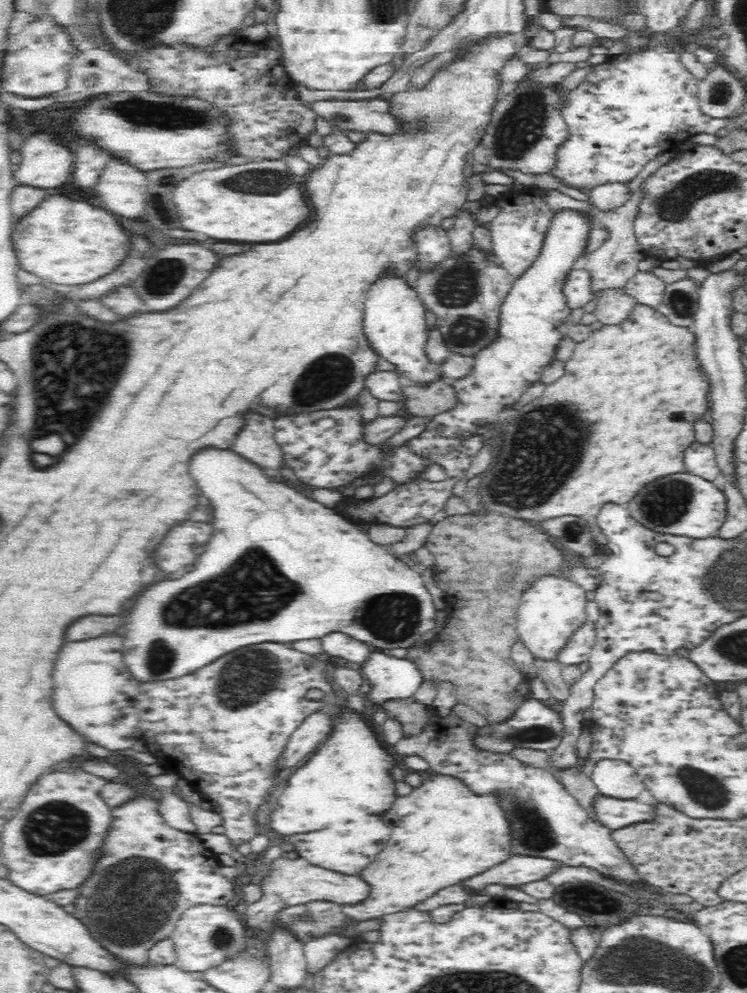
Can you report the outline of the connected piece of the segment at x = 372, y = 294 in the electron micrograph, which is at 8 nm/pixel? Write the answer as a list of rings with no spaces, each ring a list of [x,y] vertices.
[[[387,276],[370,288],[365,302],[362,332],[369,348],[378,359],[394,366],[393,373],[402,384],[415,385],[418,382],[432,382],[442,378],[439,365],[432,362],[426,354],[426,308],[417,297],[415,290],[410,288],[404,278]]]

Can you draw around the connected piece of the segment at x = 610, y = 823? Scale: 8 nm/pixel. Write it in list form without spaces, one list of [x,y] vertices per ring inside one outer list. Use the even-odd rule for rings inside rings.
[[[600,797],[596,801],[596,815],[608,829],[620,830],[638,822],[654,822],[656,805],[644,804],[638,800],[618,800]]]

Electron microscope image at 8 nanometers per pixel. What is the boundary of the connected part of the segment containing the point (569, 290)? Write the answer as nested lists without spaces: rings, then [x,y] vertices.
[[[581,266],[570,269],[565,274],[561,291],[568,308],[576,310],[576,308],[584,307],[594,296],[588,271]]]

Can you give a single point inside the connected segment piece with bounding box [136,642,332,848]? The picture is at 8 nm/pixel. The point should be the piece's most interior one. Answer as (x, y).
(241, 770)

